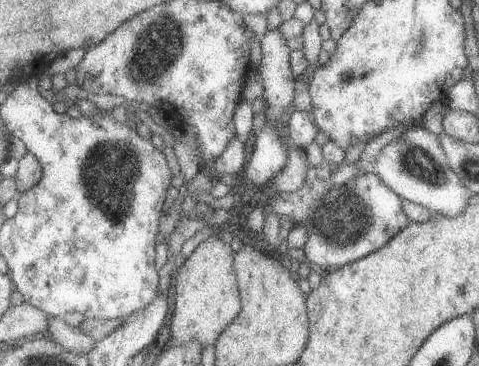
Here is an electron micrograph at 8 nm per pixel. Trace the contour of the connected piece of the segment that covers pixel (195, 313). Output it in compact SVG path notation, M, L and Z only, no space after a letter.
M217 234L195 249L176 279L176 310L171 335L178 345L199 341L203 347L216 344L225 330L242 313L244 301L236 269L236 252Z

